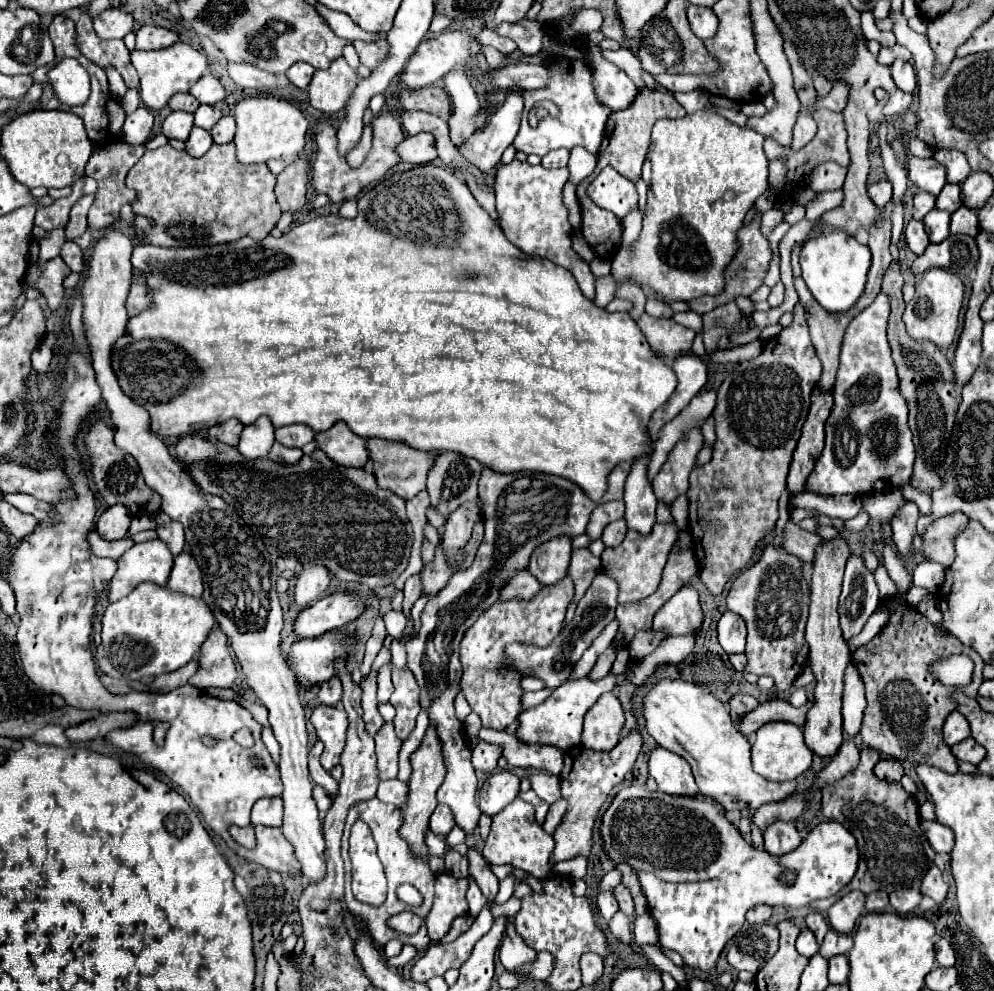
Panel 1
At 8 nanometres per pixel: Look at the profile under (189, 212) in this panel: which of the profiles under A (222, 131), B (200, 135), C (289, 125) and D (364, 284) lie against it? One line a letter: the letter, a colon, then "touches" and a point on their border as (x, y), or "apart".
A: touches (221, 144)
B: touches (200, 156)
C: touches (250, 163)
D: touches (208, 245)

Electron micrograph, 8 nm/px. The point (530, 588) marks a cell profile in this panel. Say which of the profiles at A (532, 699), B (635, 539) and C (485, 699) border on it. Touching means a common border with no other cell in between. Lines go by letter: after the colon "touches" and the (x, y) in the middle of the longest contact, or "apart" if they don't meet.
A: apart
B: apart
C: touches (522, 598)

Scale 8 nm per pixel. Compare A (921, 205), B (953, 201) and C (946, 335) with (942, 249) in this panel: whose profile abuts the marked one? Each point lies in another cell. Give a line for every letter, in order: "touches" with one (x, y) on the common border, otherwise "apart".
A: apart
B: apart
C: touches (943, 268)

